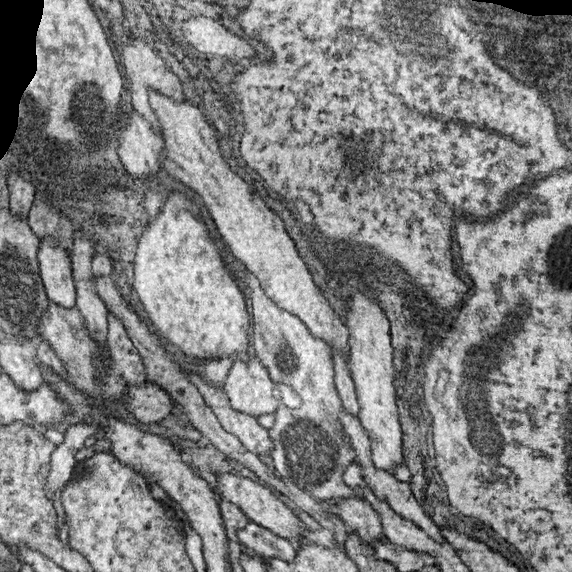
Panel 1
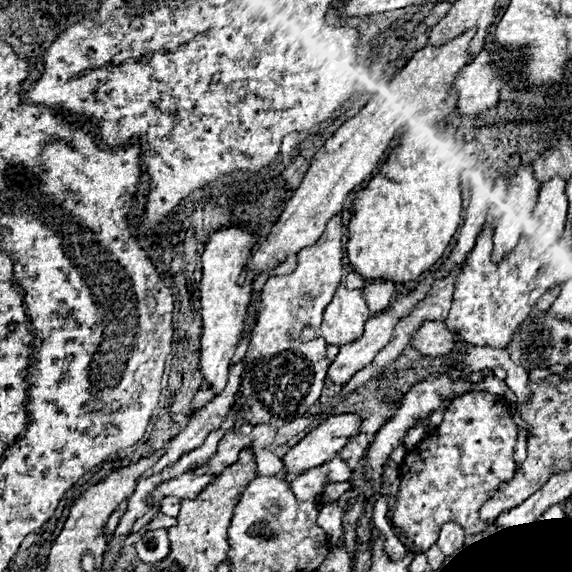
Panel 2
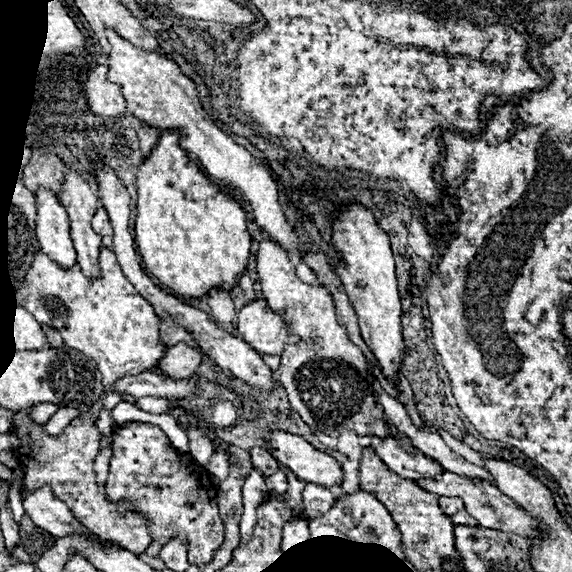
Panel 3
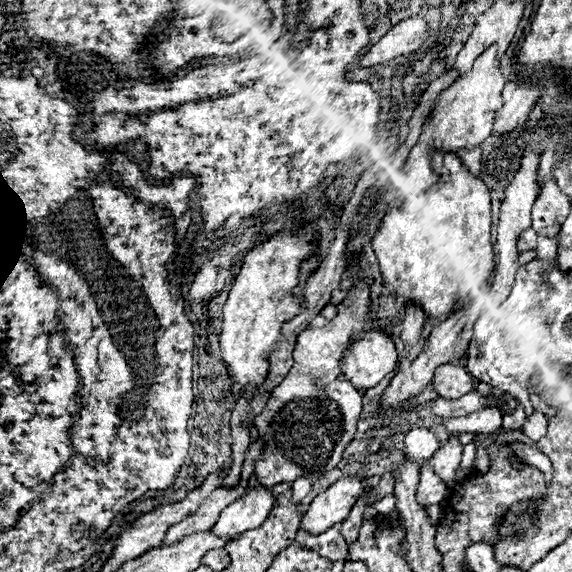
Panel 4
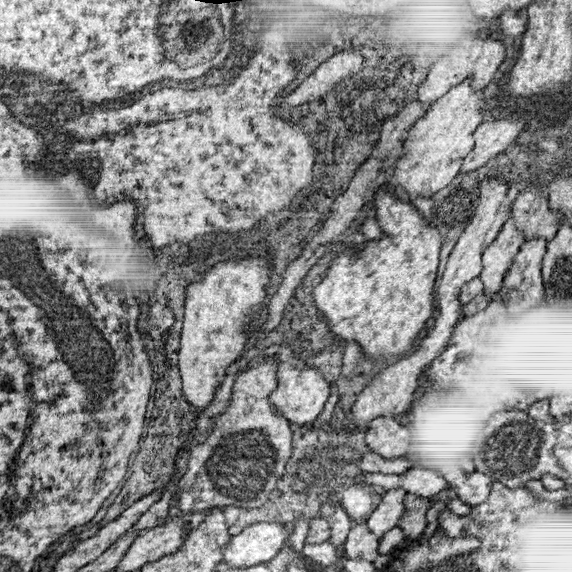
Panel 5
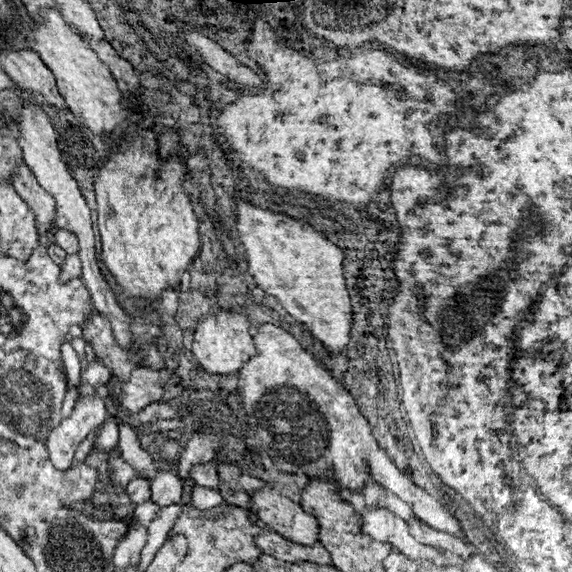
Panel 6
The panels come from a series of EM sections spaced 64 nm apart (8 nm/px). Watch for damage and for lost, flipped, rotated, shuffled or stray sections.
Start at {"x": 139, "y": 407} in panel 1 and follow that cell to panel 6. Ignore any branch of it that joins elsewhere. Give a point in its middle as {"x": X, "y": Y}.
{"x": 145, "y": 388}

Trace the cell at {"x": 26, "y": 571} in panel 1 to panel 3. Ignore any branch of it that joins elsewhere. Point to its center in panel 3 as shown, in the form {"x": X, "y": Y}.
{"x": 79, "y": 568}

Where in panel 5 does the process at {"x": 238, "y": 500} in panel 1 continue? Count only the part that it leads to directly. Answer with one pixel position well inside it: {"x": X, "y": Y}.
{"x": 259, "y": 543}

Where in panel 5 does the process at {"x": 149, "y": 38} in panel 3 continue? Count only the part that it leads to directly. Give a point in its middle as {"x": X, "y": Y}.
{"x": 475, "y": 57}

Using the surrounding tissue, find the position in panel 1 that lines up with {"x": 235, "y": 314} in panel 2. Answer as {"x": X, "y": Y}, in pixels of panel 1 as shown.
{"x": 356, "y": 377}

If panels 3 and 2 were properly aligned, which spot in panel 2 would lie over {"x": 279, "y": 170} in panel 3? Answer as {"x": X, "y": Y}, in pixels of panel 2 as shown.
{"x": 310, "y": 158}

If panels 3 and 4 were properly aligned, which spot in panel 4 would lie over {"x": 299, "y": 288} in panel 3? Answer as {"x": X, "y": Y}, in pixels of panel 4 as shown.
{"x": 332, "y": 326}

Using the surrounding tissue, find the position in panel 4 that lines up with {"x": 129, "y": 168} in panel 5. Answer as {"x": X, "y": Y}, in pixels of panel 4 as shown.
{"x": 188, "y": 141}

